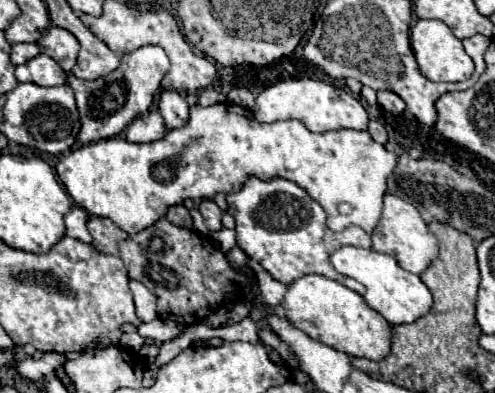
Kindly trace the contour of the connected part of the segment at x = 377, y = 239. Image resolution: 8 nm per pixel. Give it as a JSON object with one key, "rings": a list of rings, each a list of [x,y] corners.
{"rings":[[[386,195],[382,217],[380,217],[376,229],[372,231],[372,249],[394,257],[402,269],[418,275],[438,255],[438,241],[428,231],[428,225],[422,221],[422,217],[414,205],[410,205],[408,201],[396,197],[396,195]]]}

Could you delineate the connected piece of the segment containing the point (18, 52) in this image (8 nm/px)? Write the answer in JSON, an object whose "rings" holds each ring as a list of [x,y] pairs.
{"rings":[[[16,43],[16,45],[12,45],[12,63],[22,65],[24,61],[30,61],[38,53],[40,53],[40,49],[36,43]]]}

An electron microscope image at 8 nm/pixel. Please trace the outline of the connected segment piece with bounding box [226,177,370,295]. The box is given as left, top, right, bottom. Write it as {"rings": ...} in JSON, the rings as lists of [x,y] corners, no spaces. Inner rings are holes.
{"rings":[[[250,177],[240,191],[226,195],[228,211],[236,219],[236,243],[238,247],[254,261],[258,261],[272,279],[290,285],[292,281],[318,273],[328,279],[334,279],[360,295],[364,295],[364,285],[356,283],[354,279],[348,279],[340,275],[332,263],[330,255],[340,245],[338,239],[370,239],[368,233],[364,233],[360,227],[348,227],[344,233],[332,233],[326,227],[326,213],[324,209],[296,183],[288,179],[272,179],[262,181],[256,177]]]}

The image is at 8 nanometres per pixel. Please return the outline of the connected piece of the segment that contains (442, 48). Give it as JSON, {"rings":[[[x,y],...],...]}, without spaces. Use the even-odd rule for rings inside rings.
{"rings":[[[420,19],[412,27],[410,45],[412,45],[412,53],[416,57],[416,63],[422,71],[422,75],[430,81],[466,81],[474,71],[474,63],[466,55],[466,51],[462,47],[462,41],[456,39],[452,35],[452,31],[448,29],[448,25],[444,25],[442,21]]]}

